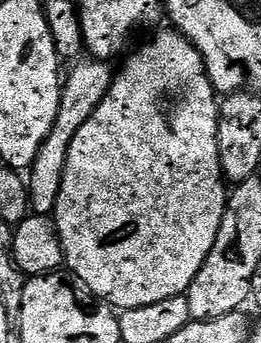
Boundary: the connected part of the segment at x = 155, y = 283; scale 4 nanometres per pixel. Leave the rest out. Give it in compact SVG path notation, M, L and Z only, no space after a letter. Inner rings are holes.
M179 31L177 37L162 38L162 42L154 45L155 51L151 51L139 63L130 66L130 70L120 70L114 76L113 85L107 91L106 97L95 107L94 113L83 123L83 127L80 127L78 134L71 141L55 212L57 234L65 248L65 265L68 272L83 279L83 283L87 283L87 287L96 297L100 297L118 311L131 307L147 307L147 303L159 303L159 299L188 294L189 284L195 279L195 275L199 275L207 255L211 255L211 247L215 247L227 204L227 182L225 172L221 169L219 153L219 94L205 71L205 60L201 58L198 49ZM165 97L177 97L169 117L165 114Z

